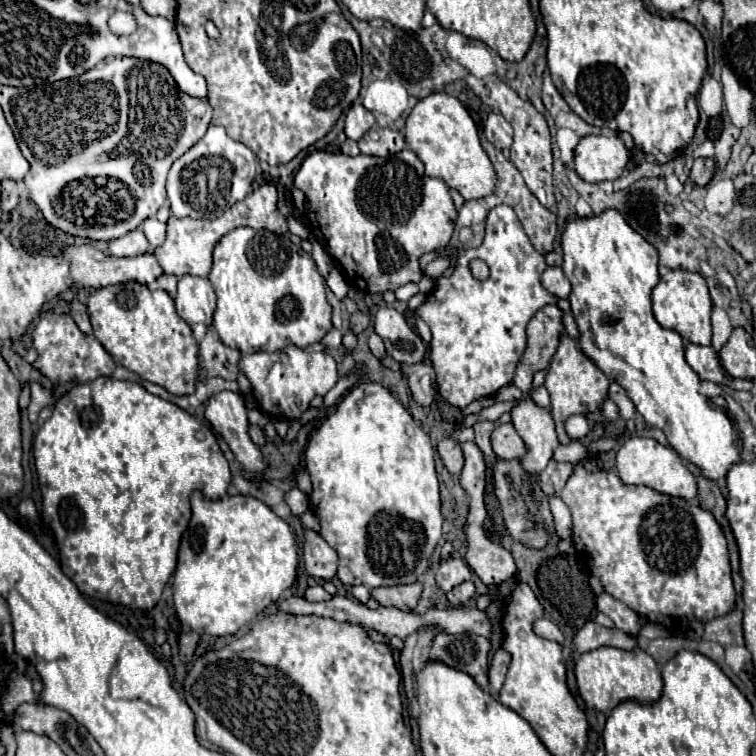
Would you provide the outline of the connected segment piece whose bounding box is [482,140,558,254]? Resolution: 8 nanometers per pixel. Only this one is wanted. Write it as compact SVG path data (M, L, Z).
M484 140L482 146L484 146L484 150L488 152L488 156L490 156L494 168L496 168L496 174L498 174L496 192L494 192L490 198L484 198L484 202L492 202L492 206L496 206L496 204L508 204L510 208L514 208L514 212L516 212L520 224L524 224L524 230L526 230L526 234L530 236L530 242L536 246L536 250L542 252L542 254L550 252L550 250L552 250L552 242L554 242L556 232L558 232L558 230L556 230L556 214L552 214L550 210L546 210L546 208L536 200L536 196L526 188L526 184L524 184L524 180L522 180L522 174L518 172L518 168L516 168L510 160L506 160L488 140Z

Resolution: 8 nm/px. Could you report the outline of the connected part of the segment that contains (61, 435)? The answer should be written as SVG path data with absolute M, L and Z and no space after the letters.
M106 376L86 382L86 384L78 384L72 390L68 390L64 396L58 398L52 416L40 426L40 430L34 436L32 452L34 452L38 484L40 484L40 492L42 492L42 522L54 534L54 540L58 544L62 572L80 588L82 594L98 598L98 600L108 600L112 604L122 604L122 606L128 606L134 610L152 610L160 602L162 590L176 570L180 536L186 530L188 520L190 520L188 494L194 488L198 488L198 490L204 490L204 498L218 500L218 498L226 496L226 490L228 490L230 478L232 478L228 462L218 448L214 432L208 426L200 424L194 416L190 416L176 404L146 392L138 382L114 380L114 378L106 378Z

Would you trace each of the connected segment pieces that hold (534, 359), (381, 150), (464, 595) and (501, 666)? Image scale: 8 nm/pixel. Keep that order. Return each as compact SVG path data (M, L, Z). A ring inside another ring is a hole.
M556 304L542 308L532 318L532 324L528 324L528 352L524 352L524 364L520 364L512 380L512 384L518 386L522 394L532 390L532 374L550 364L562 332L562 310Z
M376 128L376 132L380 134L378 142L374 142L370 138L370 134L366 134L366 136L362 136L358 140L358 146L360 146L362 154L388 158L388 156L398 154L404 148L404 136L402 136L402 132L392 130L392 128Z
M466 580L464 584L458 584L456 588L452 588L446 596L452 606L464 606L466 602L470 602L476 596L476 588L470 580Z
M498 650L492 658L492 666L490 666L490 692L492 694L498 694L500 688L502 688L502 682L508 674L508 666L510 666L510 660L512 656L506 652L506 650Z

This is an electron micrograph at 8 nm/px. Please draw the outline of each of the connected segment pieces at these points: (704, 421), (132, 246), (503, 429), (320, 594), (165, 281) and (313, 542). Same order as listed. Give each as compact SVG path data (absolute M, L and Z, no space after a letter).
M610 208L590 218L570 216L564 224L562 254L564 254L562 272L572 284L572 294L568 300L578 330L582 334L580 338L582 352L610 380L618 382L628 392L630 400L634 402L636 410L644 416L644 420L650 426L660 428L666 434L670 446L684 460L696 464L706 478L712 480L724 478L730 466L740 460L742 446L738 442L738 430L734 428L734 422L728 418L724 410L712 406L710 400L698 392L700 378L696 376L696 372L692 372L692 368L684 358L680 334L662 328L652 314L650 292L660 280L658 250L652 244L648 244L636 230L632 230L618 210Z
M136 228L136 230L128 232L126 236L112 240L108 244L108 252L112 256L142 256L142 254L150 252L150 244L146 242L142 228Z
M498 424L492 432L492 450L502 460L522 460L526 446L512 424Z
M310 586L308 590L306 590L306 596L304 596L308 602L324 602L324 600L330 600L332 596L322 588L322 586Z
M163 274L153 283L149 284L150 290L162 289L168 292L168 294L174 298L177 292L178 279L176 276Z
M306 530L304 532L304 564L306 564L308 576L318 580L332 580L338 568L338 554L332 546L328 546L328 542L320 534Z

